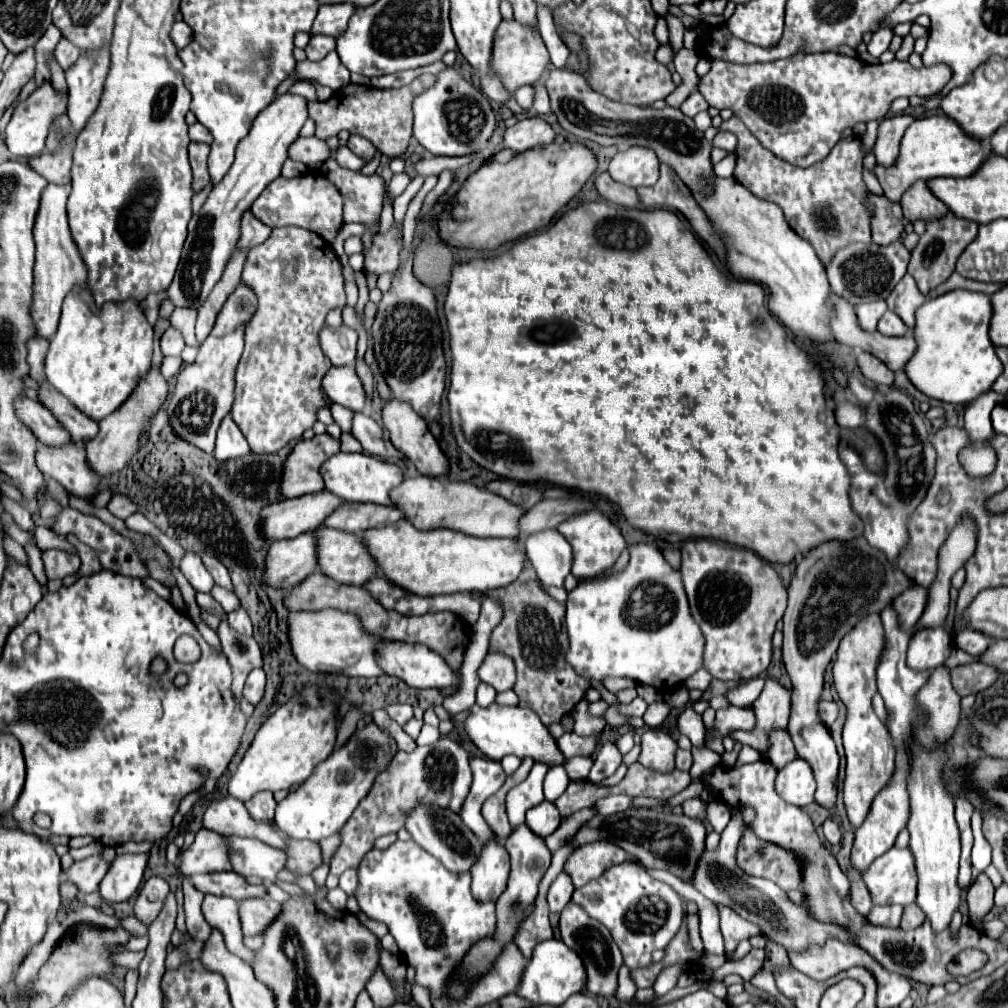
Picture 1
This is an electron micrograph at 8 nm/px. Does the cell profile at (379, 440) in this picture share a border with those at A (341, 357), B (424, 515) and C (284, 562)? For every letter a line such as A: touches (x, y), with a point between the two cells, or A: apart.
A: apart
B: apart
C: apart

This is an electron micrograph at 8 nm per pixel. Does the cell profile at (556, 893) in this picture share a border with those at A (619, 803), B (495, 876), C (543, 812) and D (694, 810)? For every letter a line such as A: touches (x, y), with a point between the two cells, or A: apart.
A: apart
B: apart
C: apart
D: apart

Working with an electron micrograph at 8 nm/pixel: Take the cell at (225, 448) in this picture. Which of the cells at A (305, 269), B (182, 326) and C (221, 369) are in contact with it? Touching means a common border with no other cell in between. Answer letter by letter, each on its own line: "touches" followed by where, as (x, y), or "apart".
A: touches (241, 431)
B: apart
C: touches (216, 433)

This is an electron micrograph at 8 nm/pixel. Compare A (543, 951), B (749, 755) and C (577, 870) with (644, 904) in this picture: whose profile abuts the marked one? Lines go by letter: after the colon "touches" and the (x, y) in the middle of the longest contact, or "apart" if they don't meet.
A: apart
B: apart
C: touches (603, 872)

